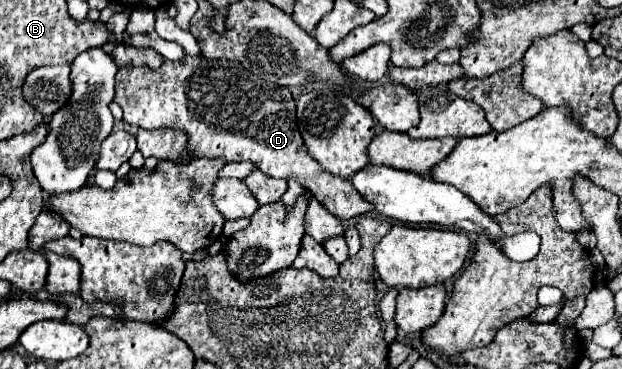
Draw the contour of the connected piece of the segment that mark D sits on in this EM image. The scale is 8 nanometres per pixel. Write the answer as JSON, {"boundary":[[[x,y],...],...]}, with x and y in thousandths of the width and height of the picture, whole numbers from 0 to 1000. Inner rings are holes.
{"boundary":[[[299,152],[296,163],[283,163],[283,168],[264,163],[260,179],[257,179],[254,190],[244,190],[244,184],[238,184],[238,179],[196,179],[196,184],[190,190],[190,201],[186,201],[183,276],[196,293],[196,304],[199,304],[199,331],[209,336],[209,341],[222,341],[222,347],[232,347],[232,352],[251,352],[251,347],[260,347],[260,341],[299,352],[299,358],[305,363],[305,390],[302,390],[302,417],[305,417],[305,428],[360,428],[360,434],[367,434],[367,439],[402,434],[402,439],[408,439],[408,444],[412,444],[428,477],[434,477],[434,482],[466,482],[466,477],[476,477],[476,488],[479,488],[492,515],[498,515],[502,531],[505,531],[524,569],[531,569],[537,585],[543,585],[543,591],[550,591],[550,596],[563,596],[563,591],[569,591],[569,585],[579,585],[579,580],[595,575],[595,547],[576,537],[576,520],[572,520],[572,509],[566,504],[566,493],[563,493],[561,485],[543,482],[543,477],[537,477],[537,472],[531,472],[531,466],[514,461],[511,439],[495,417],[495,407],[492,407],[492,396],[489,396],[489,385],[486,385],[479,336],[476,336],[476,276],[473,276],[466,244],[463,244],[460,233],[434,228],[434,222],[424,222],[424,217],[412,211],[402,190],[389,184],[383,168],[370,168],[370,163],[334,163],[334,157],[328,157],[328,152],[312,152],[312,157],[309,157],[309,152]]]}

